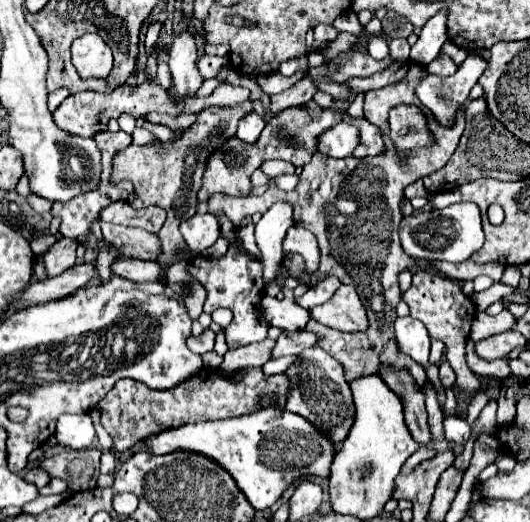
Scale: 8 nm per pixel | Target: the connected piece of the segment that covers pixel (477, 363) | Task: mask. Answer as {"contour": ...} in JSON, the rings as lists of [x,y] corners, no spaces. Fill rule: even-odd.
{"contour":[[[470,338],[466,342],[466,361],[468,367],[480,375],[480,377],[498,377],[498,379],[506,379],[510,377],[510,369],[506,365],[506,359],[496,359],[496,361],[486,361],[482,357],[476,355],[475,343]]]}

